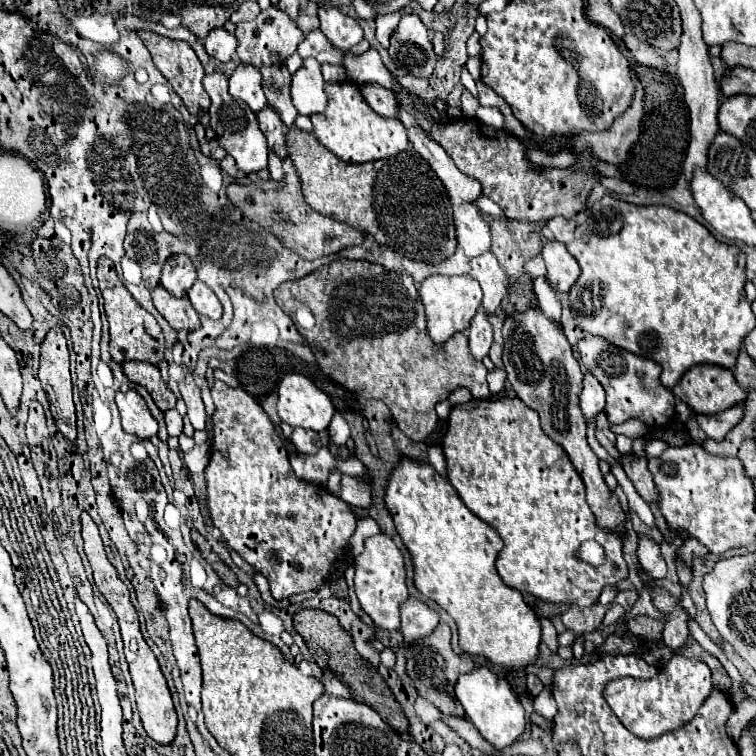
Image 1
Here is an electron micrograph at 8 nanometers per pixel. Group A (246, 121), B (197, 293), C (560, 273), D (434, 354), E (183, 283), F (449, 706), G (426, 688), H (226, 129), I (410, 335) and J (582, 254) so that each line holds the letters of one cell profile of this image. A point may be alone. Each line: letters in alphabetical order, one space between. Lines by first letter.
A H
B
C
D I
E
F G
J

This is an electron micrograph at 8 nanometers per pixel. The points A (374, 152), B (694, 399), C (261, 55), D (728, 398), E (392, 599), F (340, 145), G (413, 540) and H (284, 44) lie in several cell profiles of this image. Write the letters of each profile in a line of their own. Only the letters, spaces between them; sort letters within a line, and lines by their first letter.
A F
B D
C H
E
G

